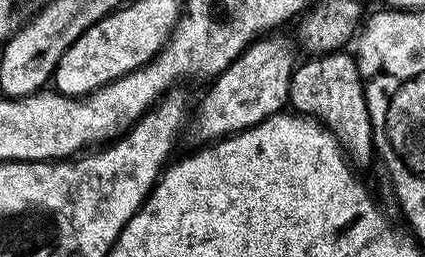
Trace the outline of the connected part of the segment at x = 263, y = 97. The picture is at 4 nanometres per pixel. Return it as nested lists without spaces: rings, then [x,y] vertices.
[[[268,34],[260,36],[252,44],[248,44],[247,49],[243,51],[236,60],[224,72],[210,81],[207,93],[199,100],[199,105],[193,108],[193,115],[189,120],[189,132],[195,140],[199,142],[214,142],[222,140],[225,136],[234,136],[236,132],[244,132],[261,122],[265,122],[271,116],[280,115],[288,107],[289,86],[291,85],[291,74],[296,67],[297,59],[291,53],[291,44],[279,34]]]

